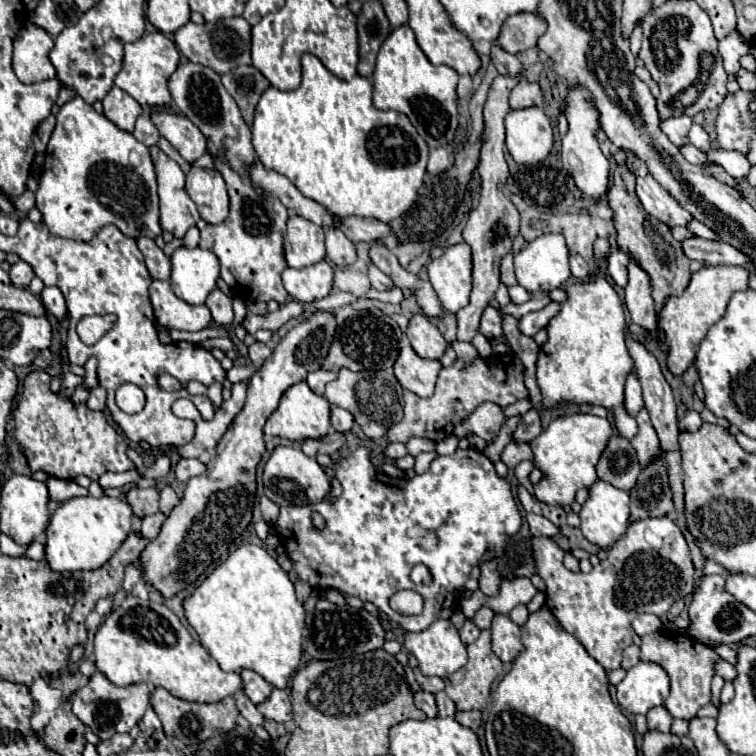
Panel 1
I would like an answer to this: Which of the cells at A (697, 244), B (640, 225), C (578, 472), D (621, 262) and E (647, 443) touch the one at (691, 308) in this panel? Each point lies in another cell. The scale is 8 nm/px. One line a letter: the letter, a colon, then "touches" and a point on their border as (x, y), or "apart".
A: touches (726, 264)
B: touches (676, 295)
C: apart
D: apart
E: apart

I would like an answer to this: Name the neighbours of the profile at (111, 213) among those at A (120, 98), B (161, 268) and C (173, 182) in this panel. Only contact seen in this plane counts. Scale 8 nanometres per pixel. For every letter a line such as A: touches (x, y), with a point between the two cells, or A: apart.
A: touches (116, 124)
B: touches (146, 236)
C: touches (156, 189)

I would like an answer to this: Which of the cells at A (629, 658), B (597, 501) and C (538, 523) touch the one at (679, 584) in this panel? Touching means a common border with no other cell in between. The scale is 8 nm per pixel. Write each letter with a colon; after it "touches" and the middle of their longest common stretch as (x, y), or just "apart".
A: touches (622, 653)
B: touches (619, 538)
C: touches (542, 536)

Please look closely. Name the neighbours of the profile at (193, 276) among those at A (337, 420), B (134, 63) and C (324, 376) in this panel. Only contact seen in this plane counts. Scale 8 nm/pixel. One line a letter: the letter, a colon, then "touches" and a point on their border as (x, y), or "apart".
A: apart
B: apart
C: apart

